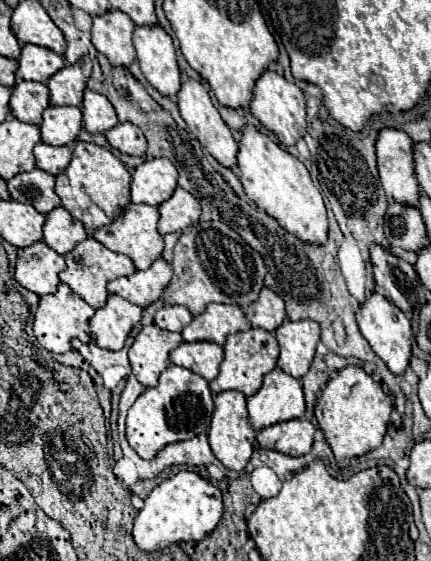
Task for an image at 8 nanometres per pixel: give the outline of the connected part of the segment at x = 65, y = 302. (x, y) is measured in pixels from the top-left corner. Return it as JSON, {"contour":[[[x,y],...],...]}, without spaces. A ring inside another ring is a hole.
{"contour":[[[61,283],[59,291],[55,295],[43,295],[39,301],[39,309],[35,313],[35,321],[33,321],[33,333],[37,337],[37,341],[49,351],[49,353],[67,353],[71,351],[71,339],[77,337],[83,343],[91,341],[91,325],[89,319],[95,315],[95,309],[85,303],[77,293],[71,291],[69,285]]]}

